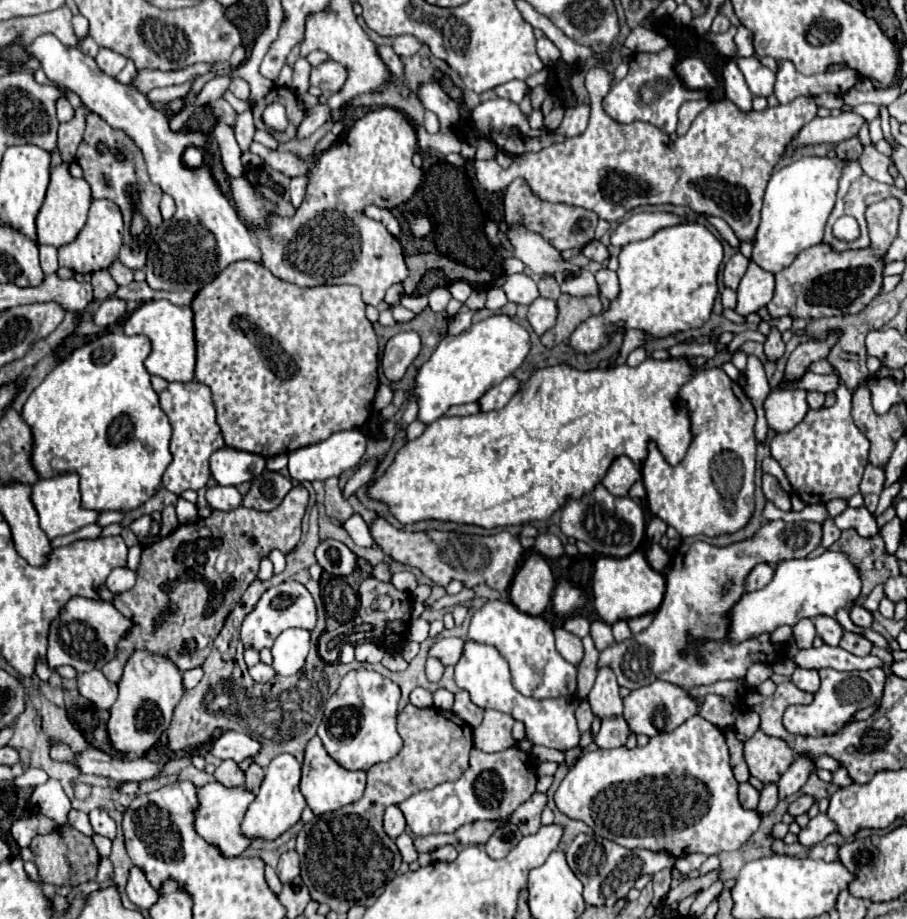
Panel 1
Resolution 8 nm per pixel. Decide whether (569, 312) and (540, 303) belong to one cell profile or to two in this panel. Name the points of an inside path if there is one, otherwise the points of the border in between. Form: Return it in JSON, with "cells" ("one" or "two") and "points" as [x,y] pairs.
{"cells":"two","points":[[541,336],[544,335],[546,331],[549,331],[549,328],[552,328],[553,324],[556,324],[557,301]]}

